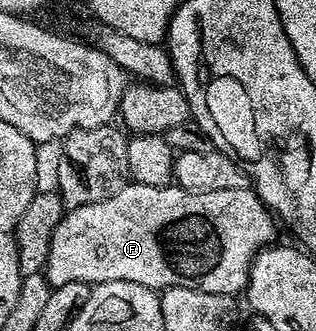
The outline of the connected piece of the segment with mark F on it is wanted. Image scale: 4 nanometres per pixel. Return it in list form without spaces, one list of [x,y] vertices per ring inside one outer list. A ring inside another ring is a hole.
[[[133,182],[122,188],[115,196],[111,196],[102,202],[87,204],[86,206],[72,207],[62,217],[60,224],[53,229],[53,239],[49,245],[49,255],[45,261],[44,276],[49,281],[50,287],[56,288],[68,282],[87,282],[96,284],[98,282],[134,282],[143,284],[151,290],[158,292],[170,290],[171,288],[187,288],[199,292],[211,292],[212,294],[228,294],[237,296],[244,291],[249,284],[249,267],[252,266],[258,250],[270,245],[273,238],[273,222],[270,211],[261,203],[260,198],[252,189],[242,188],[240,190],[216,190],[206,194],[192,194],[182,190],[176,184],[168,186],[144,186]]]

